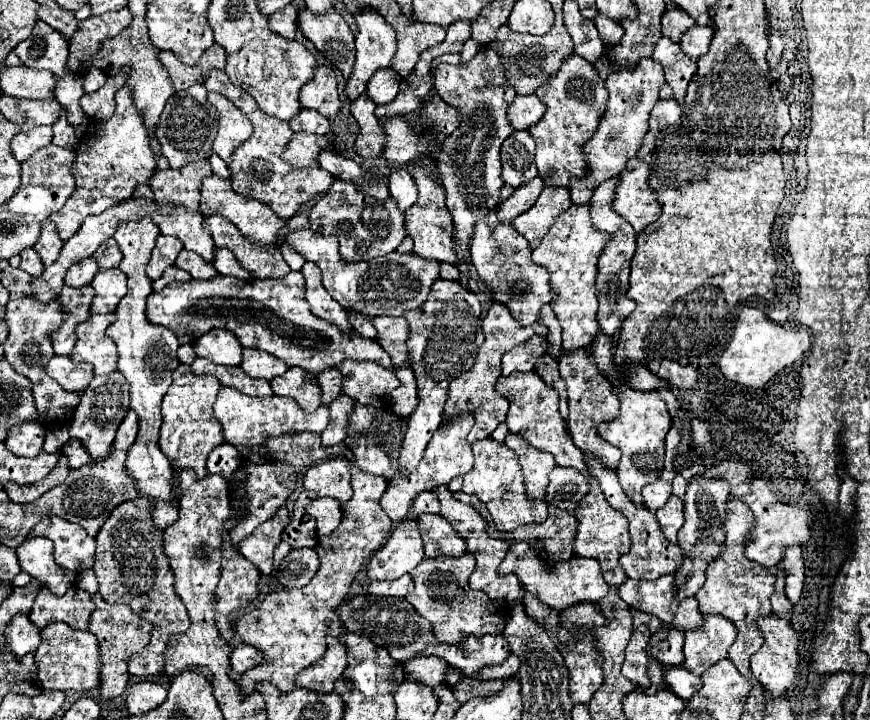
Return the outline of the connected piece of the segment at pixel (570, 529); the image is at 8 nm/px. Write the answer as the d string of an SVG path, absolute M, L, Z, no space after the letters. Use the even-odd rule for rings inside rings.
M455 492L453 496L463 504L471 504L487 520L487 532L491 538L505 540L510 545L516 542L527 542L541 552L567 554L567 558L573 556L577 520L567 510L549 506L549 518L543 524L527 524L527 526L519 526L511 532L499 532L491 520L489 510L485 506L481 506L477 496L465 494L465 492Z

